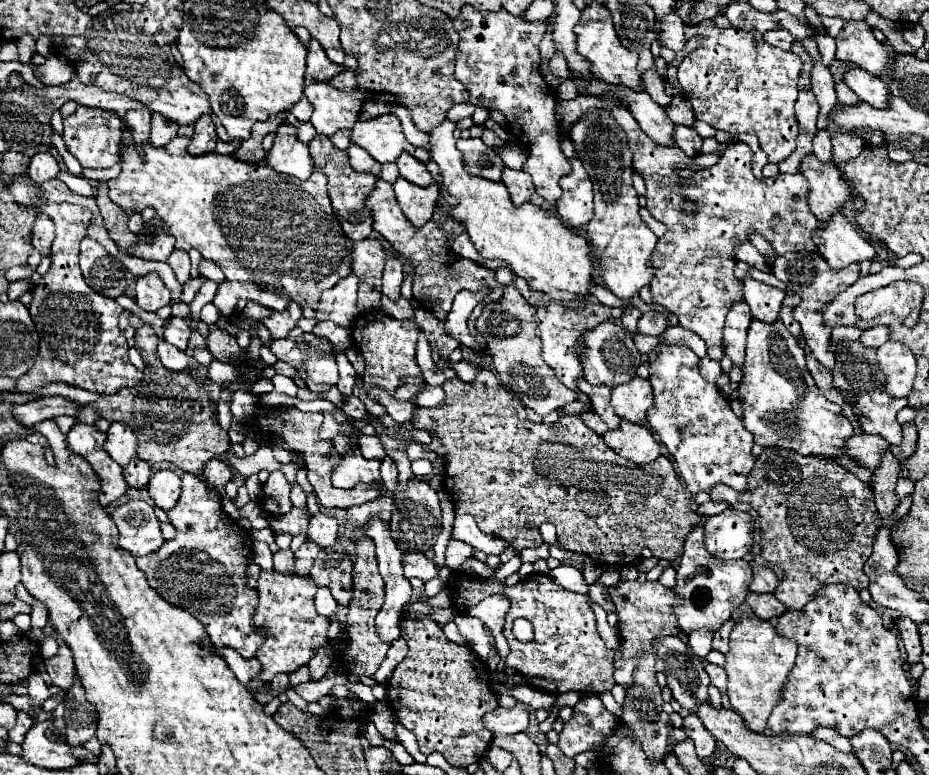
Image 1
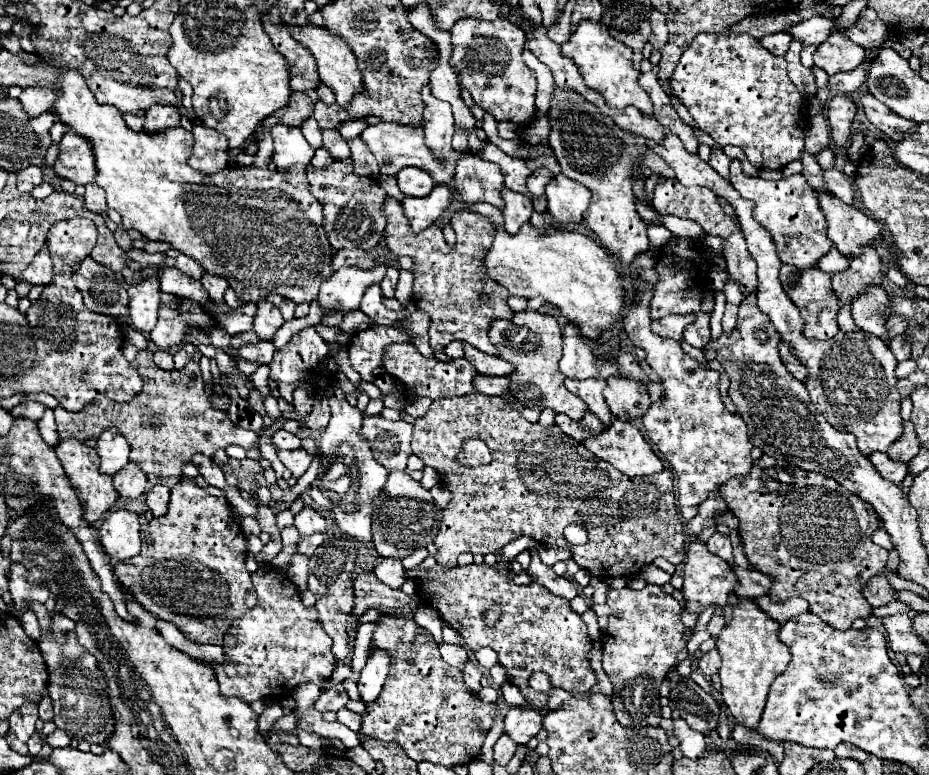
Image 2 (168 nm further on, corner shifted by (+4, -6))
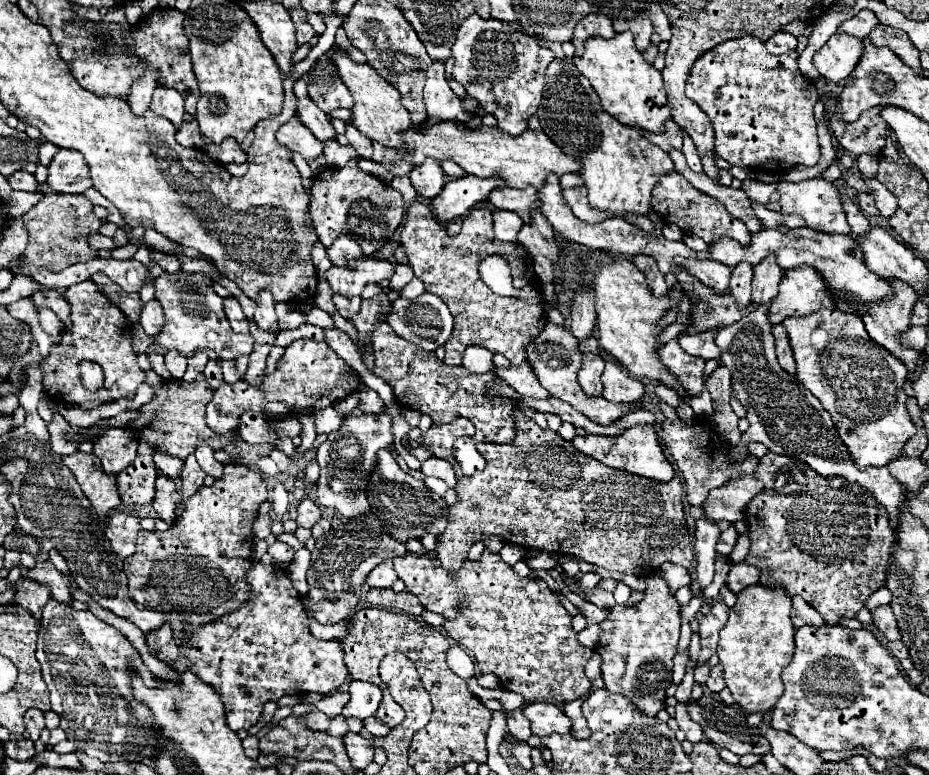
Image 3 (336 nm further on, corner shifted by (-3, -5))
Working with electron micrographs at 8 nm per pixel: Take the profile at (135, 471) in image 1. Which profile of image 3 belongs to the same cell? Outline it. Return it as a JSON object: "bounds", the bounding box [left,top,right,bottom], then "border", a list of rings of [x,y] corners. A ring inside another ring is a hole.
{"bounds":[117,441,157,505],"border":[[[139,441],[135,461],[117,475],[117,489],[125,505],[147,505],[153,503],[157,469],[153,463],[153,447],[147,441]]]}

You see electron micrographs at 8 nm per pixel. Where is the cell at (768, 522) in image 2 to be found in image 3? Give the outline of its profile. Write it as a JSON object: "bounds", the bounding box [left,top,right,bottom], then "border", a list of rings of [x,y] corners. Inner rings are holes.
{"bounds":[745,453,895,625],"border":[[[767,453],[759,459],[755,475],[765,483],[765,489],[751,499],[751,505],[747,505],[745,521],[751,537],[751,549],[745,561],[761,571],[761,581],[765,585],[779,583],[787,595],[803,597],[827,625],[837,625],[839,617],[855,617],[855,613],[865,605],[865,599],[883,587],[891,559],[895,531],[891,529],[883,505],[879,505],[859,483],[849,483],[843,477],[821,477],[807,463],[787,455]]]}

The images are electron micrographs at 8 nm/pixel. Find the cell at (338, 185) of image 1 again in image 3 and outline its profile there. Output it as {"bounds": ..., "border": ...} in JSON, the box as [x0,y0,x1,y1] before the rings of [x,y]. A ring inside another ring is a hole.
{"bounds":[309,163,405,257],"border":[[[349,163],[343,169],[333,169],[325,177],[315,179],[311,187],[309,211],[315,221],[315,233],[325,247],[329,247],[339,235],[351,235],[351,239],[359,243],[363,255],[369,257],[379,251],[401,225],[405,203],[401,193],[391,185],[361,171],[357,163]]]}

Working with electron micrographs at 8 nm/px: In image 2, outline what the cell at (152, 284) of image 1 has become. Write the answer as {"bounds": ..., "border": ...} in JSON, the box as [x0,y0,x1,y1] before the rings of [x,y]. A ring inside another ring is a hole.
{"bounds":[126,276,160,332],"border":[[[150,276],[138,284],[126,288],[130,296],[130,320],[132,326],[140,332],[150,332],[158,320],[160,308],[160,280]]]}

